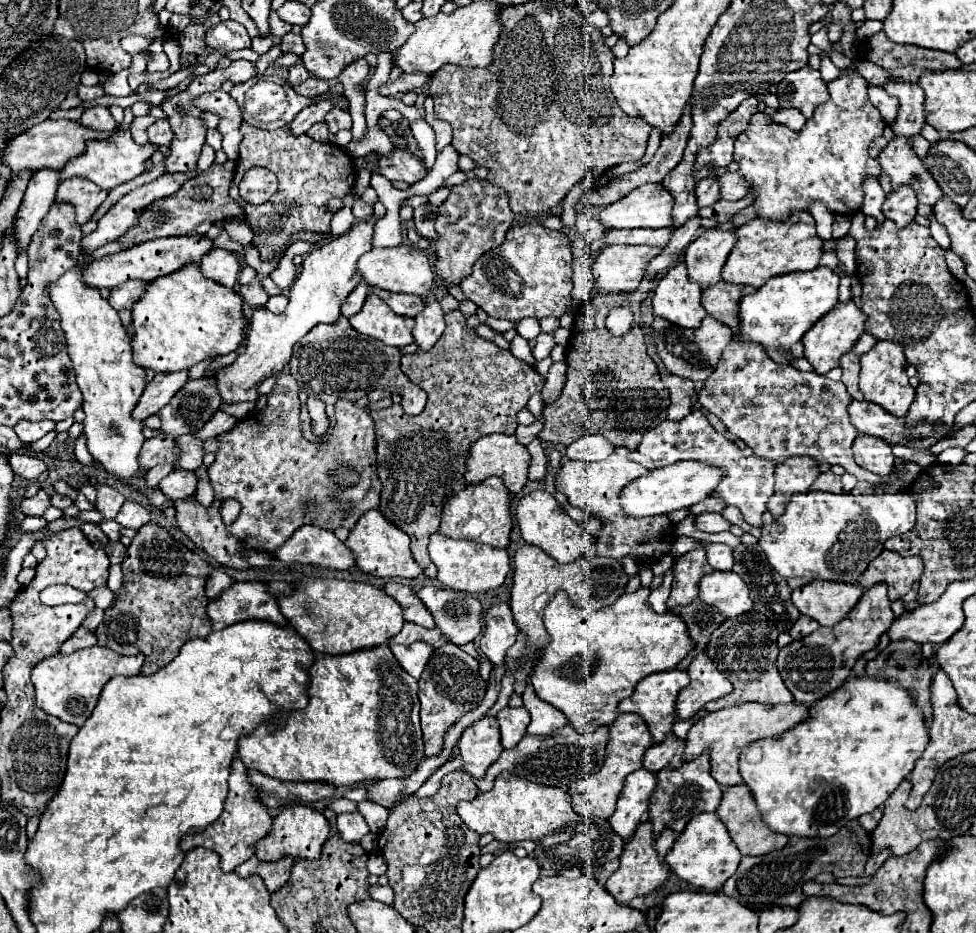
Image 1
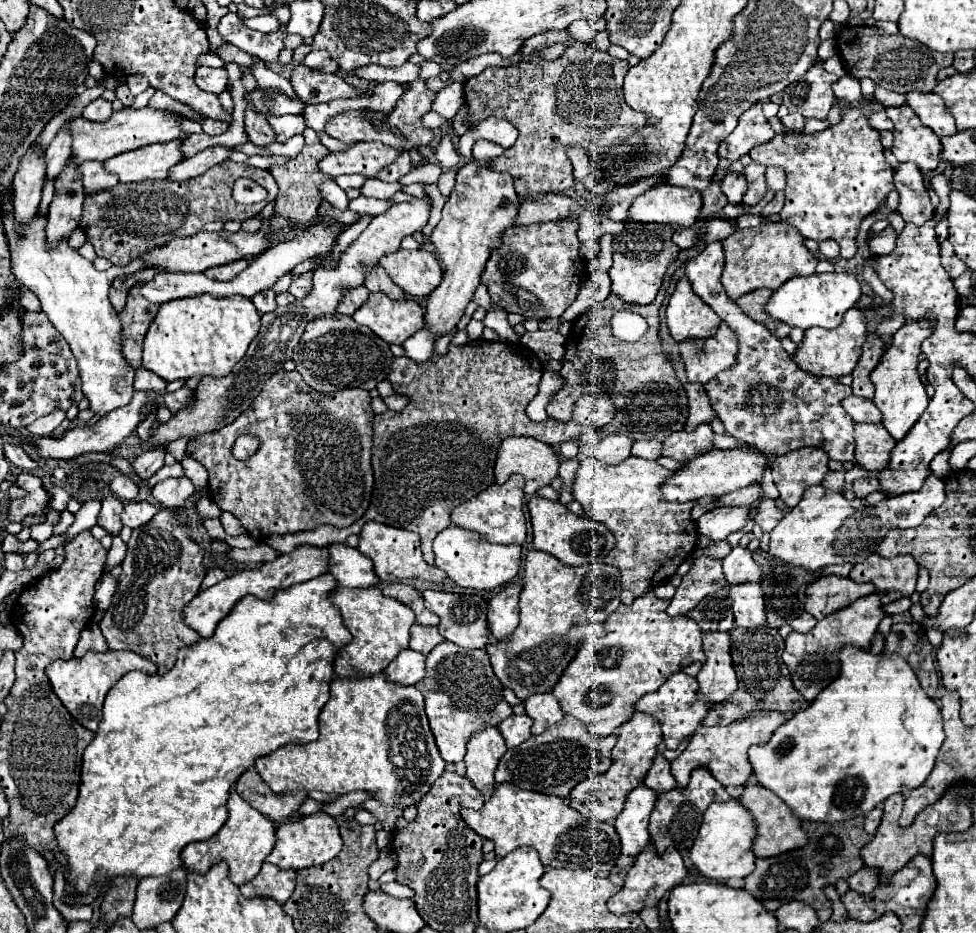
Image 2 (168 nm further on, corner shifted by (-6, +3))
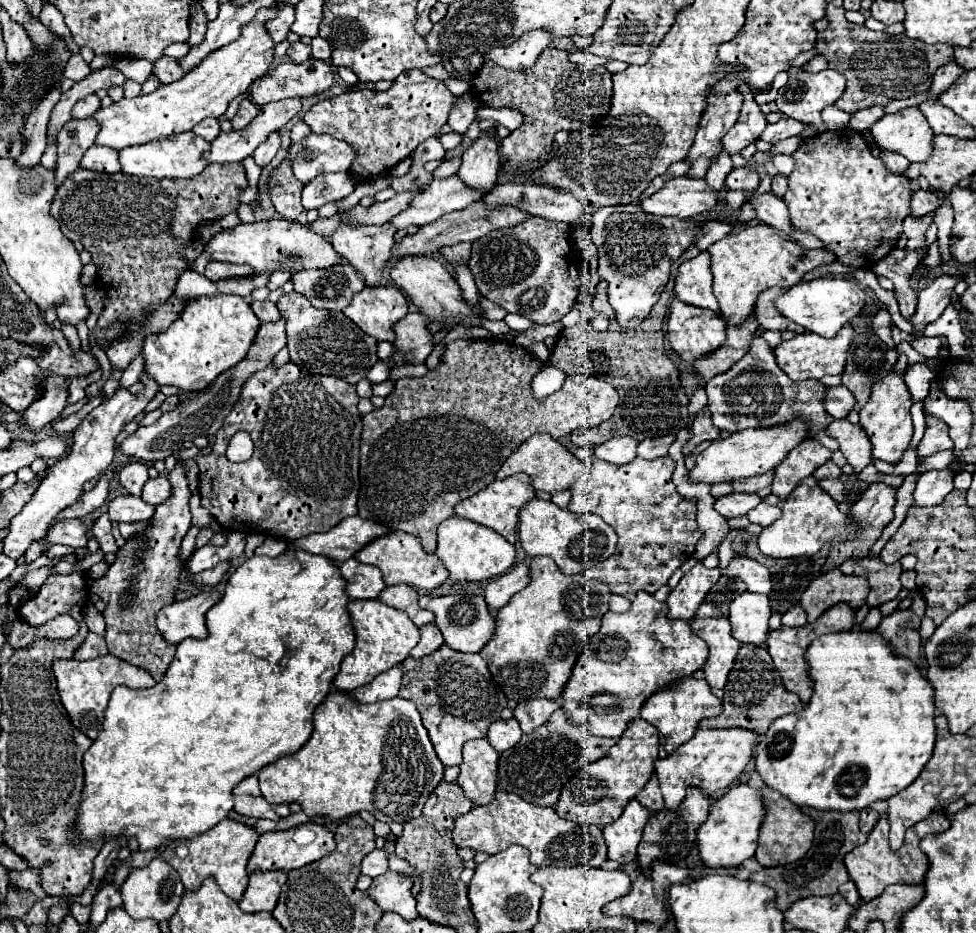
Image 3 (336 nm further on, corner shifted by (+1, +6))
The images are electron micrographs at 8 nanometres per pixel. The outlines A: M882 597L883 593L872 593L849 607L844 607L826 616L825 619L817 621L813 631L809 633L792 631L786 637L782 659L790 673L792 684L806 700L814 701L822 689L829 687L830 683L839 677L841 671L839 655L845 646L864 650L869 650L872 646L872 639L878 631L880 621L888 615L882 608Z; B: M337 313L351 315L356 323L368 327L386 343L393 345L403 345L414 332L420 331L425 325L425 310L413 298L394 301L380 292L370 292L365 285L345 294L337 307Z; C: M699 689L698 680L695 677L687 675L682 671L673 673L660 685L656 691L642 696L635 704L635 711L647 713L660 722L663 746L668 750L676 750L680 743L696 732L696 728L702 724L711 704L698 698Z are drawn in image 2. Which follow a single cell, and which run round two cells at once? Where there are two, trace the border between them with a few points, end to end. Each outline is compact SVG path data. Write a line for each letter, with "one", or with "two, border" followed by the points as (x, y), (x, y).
A: one
B: two, border (370, 292), (367, 299), (351, 315)
C: one

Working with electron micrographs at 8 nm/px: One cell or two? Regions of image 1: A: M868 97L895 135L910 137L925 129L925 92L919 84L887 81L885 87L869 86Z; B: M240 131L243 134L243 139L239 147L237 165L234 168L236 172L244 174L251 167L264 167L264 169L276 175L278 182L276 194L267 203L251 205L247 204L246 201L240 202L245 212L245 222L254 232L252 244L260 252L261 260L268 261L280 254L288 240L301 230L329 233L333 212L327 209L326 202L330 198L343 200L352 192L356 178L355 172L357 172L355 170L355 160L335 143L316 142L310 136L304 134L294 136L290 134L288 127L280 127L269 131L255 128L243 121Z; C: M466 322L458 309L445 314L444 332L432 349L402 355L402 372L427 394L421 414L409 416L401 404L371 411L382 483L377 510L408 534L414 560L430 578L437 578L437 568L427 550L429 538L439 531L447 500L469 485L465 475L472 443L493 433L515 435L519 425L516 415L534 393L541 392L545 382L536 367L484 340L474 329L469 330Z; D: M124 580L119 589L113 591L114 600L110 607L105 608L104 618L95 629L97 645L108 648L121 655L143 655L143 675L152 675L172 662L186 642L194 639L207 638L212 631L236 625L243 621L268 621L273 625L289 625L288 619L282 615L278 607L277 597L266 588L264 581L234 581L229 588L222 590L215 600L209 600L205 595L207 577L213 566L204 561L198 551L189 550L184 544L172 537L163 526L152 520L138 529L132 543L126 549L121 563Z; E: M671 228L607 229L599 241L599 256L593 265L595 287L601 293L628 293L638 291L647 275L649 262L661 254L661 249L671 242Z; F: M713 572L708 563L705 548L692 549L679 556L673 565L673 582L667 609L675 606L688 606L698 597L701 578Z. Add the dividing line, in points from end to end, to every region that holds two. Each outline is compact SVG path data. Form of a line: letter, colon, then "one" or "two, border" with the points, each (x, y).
A: two, border (884, 87), (898, 102), (896, 117), (891, 124)
B: one
C: one
D: two, border (209, 600), (206, 604), (206, 614), (213, 630)
E: two, border (601, 249), (606, 245), (620, 242), (652, 245), (660, 249)
F: one

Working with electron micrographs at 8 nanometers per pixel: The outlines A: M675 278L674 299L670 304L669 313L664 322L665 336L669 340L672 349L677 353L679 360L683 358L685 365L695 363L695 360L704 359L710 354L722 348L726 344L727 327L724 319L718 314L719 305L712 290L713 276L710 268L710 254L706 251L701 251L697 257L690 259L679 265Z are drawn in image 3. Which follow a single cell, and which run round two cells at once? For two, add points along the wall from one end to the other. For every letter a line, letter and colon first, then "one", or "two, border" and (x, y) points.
A: two, border (675, 298), (697, 307), (712, 309), (717, 313)

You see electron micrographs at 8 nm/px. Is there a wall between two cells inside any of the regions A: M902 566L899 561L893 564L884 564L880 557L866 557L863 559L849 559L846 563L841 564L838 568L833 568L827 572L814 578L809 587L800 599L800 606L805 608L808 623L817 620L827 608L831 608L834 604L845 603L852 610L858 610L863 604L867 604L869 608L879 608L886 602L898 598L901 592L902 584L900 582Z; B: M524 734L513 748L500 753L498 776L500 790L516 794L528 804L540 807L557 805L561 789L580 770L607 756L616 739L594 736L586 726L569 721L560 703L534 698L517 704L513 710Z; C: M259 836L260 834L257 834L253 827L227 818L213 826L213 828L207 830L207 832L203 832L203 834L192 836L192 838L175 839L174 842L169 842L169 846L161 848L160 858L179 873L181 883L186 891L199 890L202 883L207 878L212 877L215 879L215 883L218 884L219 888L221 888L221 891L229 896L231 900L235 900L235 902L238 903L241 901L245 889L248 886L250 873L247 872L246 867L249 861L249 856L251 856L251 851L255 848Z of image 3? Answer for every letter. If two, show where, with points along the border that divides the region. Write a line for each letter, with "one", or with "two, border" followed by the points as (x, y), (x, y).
A: two, border (838, 569), (848, 575), (863, 576), (867, 580), (869, 591), (866, 603)
B: two, border (560, 707), (539, 727), (524, 734)
C: one

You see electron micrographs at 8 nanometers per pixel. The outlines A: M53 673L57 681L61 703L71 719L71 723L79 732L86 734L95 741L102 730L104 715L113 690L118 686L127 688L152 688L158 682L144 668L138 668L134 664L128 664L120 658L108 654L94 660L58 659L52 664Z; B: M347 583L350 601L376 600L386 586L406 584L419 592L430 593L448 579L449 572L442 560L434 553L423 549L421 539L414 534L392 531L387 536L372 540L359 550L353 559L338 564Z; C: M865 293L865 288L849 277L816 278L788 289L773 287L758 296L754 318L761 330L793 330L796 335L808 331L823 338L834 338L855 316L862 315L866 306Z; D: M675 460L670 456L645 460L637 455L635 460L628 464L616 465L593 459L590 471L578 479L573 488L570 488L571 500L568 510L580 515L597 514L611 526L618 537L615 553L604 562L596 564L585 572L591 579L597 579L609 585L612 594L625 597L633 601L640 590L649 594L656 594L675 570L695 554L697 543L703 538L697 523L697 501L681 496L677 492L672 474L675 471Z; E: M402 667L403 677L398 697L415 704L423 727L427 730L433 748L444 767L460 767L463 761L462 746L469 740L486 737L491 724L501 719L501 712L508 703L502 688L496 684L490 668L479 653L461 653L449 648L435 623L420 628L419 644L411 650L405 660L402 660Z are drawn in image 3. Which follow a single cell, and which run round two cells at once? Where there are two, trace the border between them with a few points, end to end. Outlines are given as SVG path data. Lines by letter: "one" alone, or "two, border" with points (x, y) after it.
A: one
B: two, border (354, 559), (362, 563), (374, 565), (382, 574), (382, 580), (386, 585)
C: two, border (785, 289), (775, 300), (775, 306), (781, 314), (806, 330)
D: one
E: two, border (443, 642), (436, 650), (423, 657), (415, 658), (409, 655)

